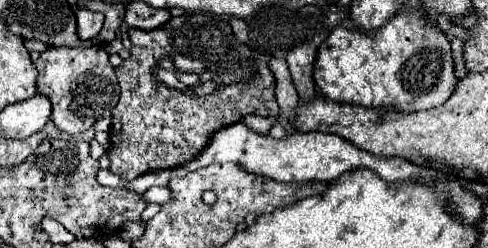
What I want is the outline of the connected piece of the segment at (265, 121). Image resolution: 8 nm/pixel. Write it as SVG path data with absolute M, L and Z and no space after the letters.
M245 116L243 118L245 124L257 132L269 132L275 124L277 124L277 118L265 118L265 116Z

